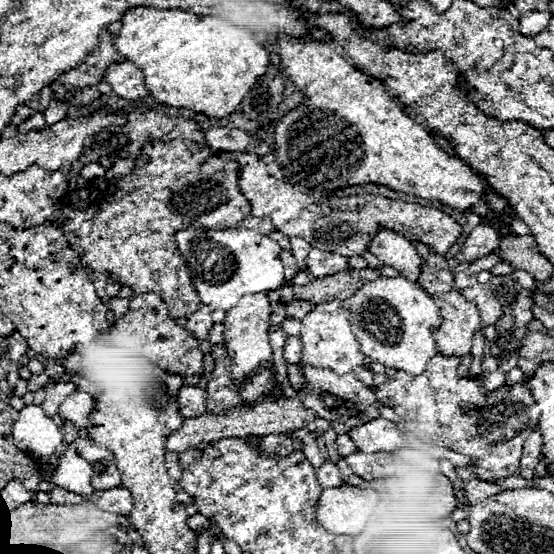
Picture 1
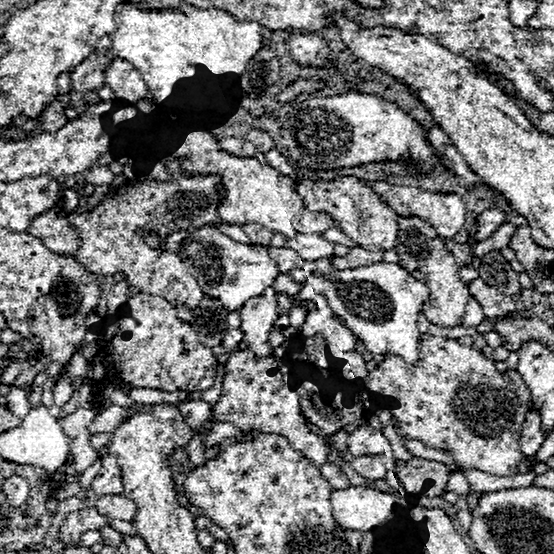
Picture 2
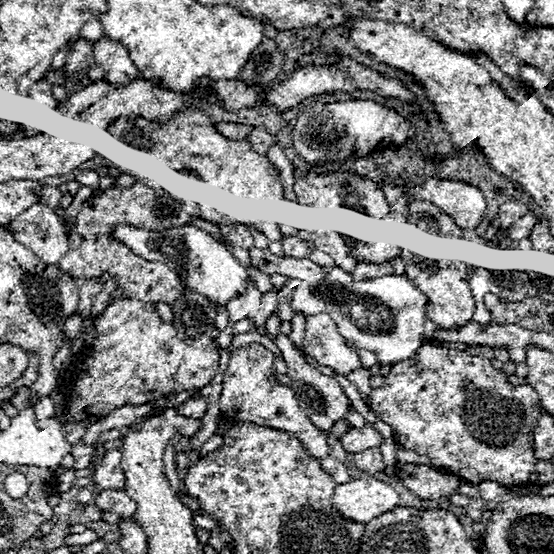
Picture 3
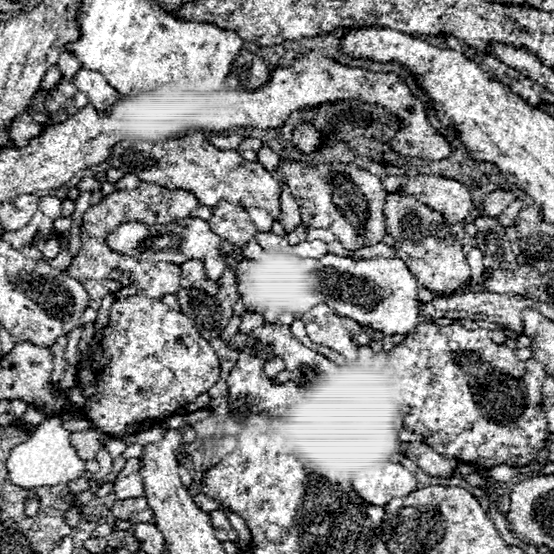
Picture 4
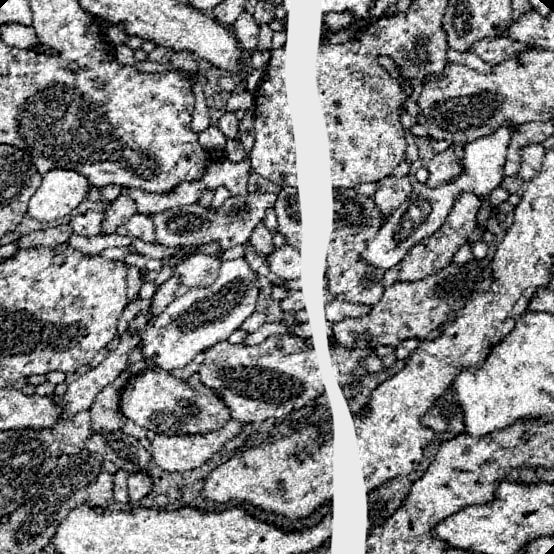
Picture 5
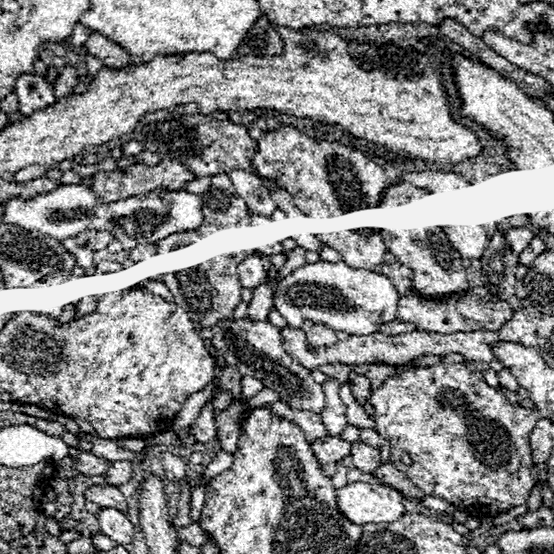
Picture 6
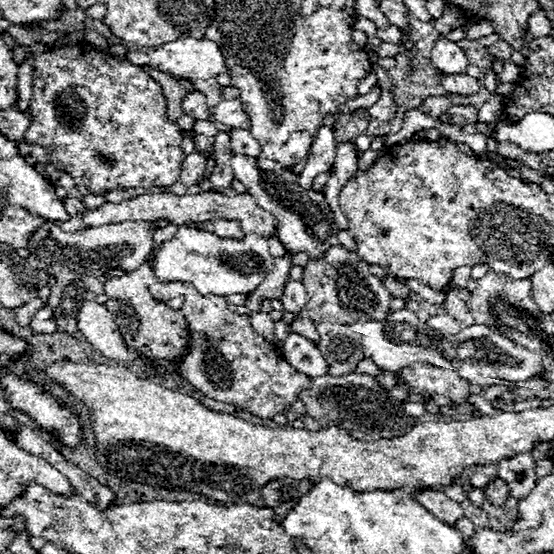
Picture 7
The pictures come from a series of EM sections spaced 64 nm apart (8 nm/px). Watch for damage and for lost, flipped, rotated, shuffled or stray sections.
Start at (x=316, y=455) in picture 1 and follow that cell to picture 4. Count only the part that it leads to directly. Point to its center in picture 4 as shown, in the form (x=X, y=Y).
(x=249, y=392)

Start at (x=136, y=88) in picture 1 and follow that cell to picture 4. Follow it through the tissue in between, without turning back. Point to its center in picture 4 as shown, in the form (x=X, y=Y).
(x=92, y=84)

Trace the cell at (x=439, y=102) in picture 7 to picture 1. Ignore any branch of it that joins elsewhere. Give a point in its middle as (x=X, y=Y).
(x=106, y=477)

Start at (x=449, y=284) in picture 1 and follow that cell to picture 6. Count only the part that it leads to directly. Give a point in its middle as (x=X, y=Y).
(x=416, y=240)

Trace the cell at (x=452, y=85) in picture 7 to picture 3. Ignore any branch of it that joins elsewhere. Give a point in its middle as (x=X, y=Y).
(x=115, y=501)

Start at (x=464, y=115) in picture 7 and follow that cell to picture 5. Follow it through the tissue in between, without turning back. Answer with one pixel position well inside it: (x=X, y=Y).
(x=264, y=12)

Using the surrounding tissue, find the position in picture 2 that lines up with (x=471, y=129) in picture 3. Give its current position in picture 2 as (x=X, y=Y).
(x=472, y=127)

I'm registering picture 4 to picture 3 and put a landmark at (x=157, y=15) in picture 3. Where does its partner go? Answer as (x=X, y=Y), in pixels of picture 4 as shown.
(x=135, y=39)

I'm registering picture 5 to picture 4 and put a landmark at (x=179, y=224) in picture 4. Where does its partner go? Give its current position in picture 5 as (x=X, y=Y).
(x=399, y=253)

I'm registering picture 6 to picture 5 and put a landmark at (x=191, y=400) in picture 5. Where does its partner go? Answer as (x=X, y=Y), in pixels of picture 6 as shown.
(x=409, y=249)

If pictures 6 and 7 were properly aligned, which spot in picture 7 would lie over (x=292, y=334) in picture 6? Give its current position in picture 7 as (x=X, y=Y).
(x=256, y=226)

